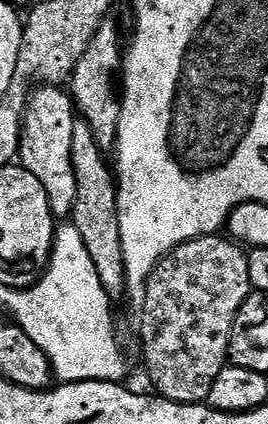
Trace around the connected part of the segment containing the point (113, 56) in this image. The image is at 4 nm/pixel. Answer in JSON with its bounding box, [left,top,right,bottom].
[67,17,123,149]

